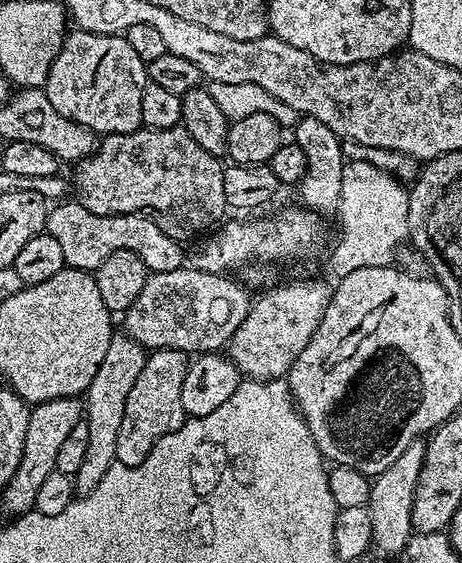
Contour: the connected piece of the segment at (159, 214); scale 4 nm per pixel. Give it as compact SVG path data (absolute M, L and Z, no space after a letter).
M181 125L163 130L139 128L127 134L105 135L95 145L94 151L87 158L78 161L73 170L73 193L74 190L78 193L75 194L77 202L88 208L88 212L96 212L100 216L148 212L160 232L172 236L172 240L177 242L185 243L186 238L196 237L201 230L209 231L228 214L224 196L223 163L213 158L204 148L200 148L200 144L196 144L196 140L192 140L192 136L188 136L188 132Z

